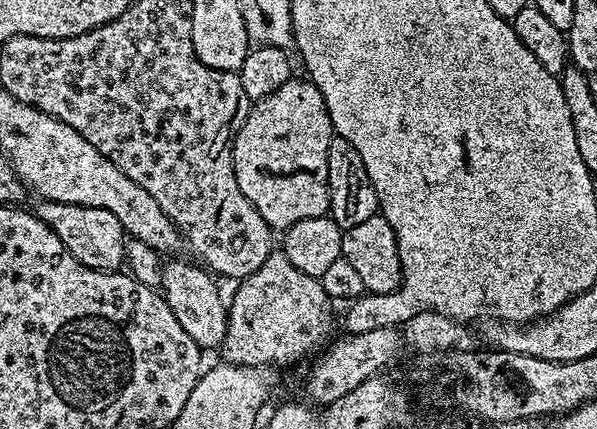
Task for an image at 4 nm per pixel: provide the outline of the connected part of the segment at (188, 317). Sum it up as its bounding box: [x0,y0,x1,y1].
[159,260,228,351]

